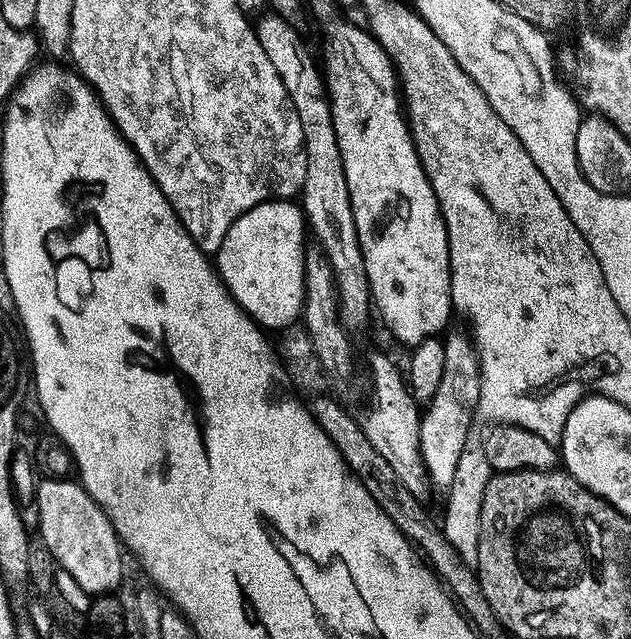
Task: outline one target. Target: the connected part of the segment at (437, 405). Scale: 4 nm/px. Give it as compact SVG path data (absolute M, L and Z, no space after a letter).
M449 332L444 339L442 380L428 402L420 423L421 458L435 479L447 486L453 477L458 459L467 443L472 409L480 399L480 362L475 344L462 333Z

